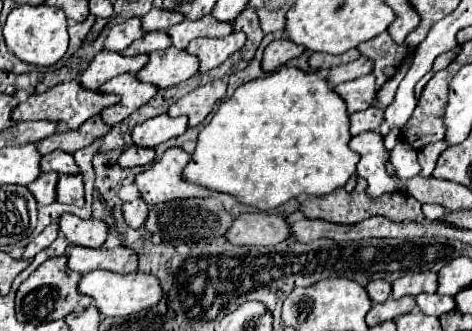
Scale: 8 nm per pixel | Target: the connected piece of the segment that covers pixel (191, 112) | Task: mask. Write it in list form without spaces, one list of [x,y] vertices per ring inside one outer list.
[[[213,79],[211,83],[187,93],[185,97],[181,97],[175,105],[169,107],[169,115],[171,117],[179,117],[179,115],[187,115],[189,117],[189,127],[199,125],[213,109],[213,105],[217,101],[221,101],[227,93],[227,83],[223,79]]]

